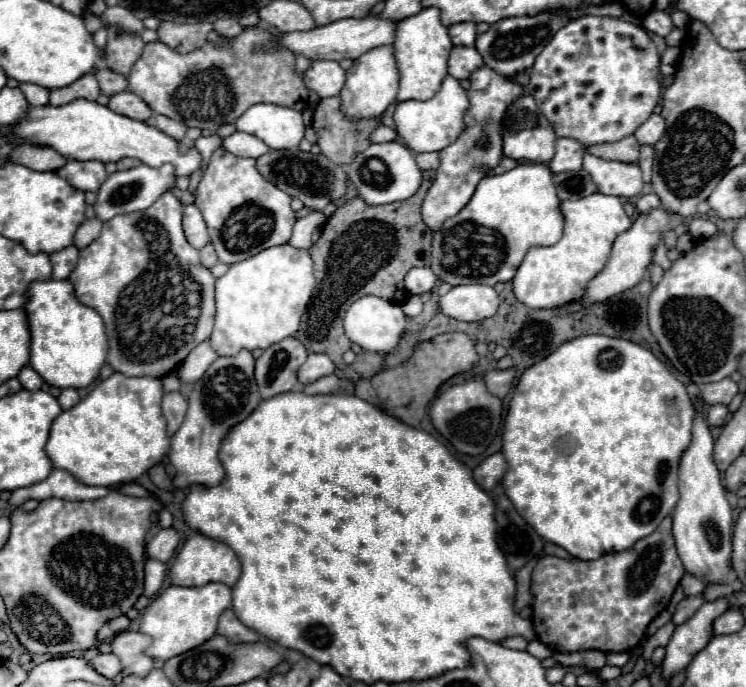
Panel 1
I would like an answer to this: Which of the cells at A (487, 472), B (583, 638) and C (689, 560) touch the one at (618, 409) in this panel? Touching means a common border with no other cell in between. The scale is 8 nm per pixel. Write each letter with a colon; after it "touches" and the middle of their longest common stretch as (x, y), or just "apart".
A: touches (506, 464)
B: touches (627, 548)
C: touches (679, 460)

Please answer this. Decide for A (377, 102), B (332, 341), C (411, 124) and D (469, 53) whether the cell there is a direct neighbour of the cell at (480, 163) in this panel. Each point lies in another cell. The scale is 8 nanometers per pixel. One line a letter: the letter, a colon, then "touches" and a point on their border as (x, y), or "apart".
A: apart
B: touches (421, 204)
C: touches (463, 123)
D: touches (474, 70)

